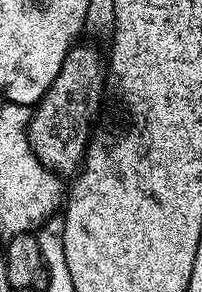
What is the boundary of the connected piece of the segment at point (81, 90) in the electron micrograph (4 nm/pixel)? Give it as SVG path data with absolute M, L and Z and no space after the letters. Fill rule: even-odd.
M77 42L66 54L58 78L46 90L39 104L31 109L28 141L38 159L61 178L72 178L79 173L92 133L97 127L100 99L106 96L106 56L92 44Z

